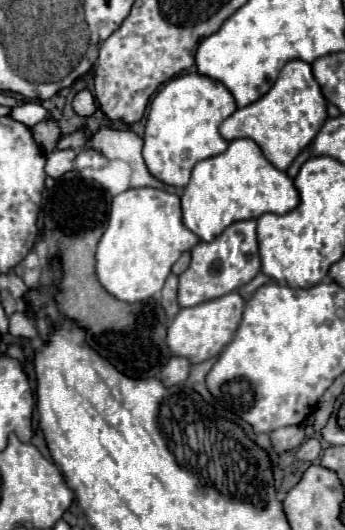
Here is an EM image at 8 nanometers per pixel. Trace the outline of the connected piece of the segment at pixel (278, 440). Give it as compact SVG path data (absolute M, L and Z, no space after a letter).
M299 425L293 427L281 427L269 433L271 439L271 447L275 453L285 453L285 451L293 451L297 449L303 441L305 441L305 429Z

